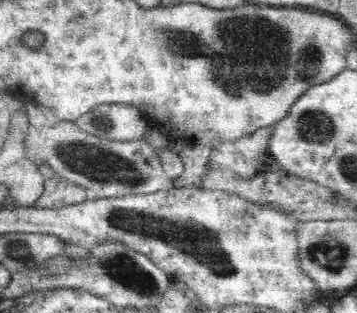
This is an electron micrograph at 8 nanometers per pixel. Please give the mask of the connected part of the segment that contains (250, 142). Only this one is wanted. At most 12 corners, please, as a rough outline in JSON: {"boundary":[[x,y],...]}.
{"boundary":[[275,124],[212,148],[206,170],[261,172]]}

